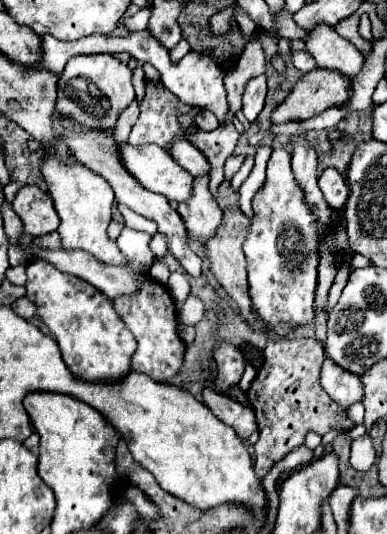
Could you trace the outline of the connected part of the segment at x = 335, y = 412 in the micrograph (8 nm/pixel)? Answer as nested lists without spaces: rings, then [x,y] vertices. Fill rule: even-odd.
[[[295,338],[295,340],[277,340],[277,342],[267,342],[265,348],[265,364],[257,372],[251,388],[247,390],[247,400],[251,402],[255,414],[257,414],[257,424],[259,424],[259,442],[253,446],[255,450],[255,472],[259,478],[263,478],[275,462],[279,462],[287,452],[293,448],[301,446],[305,442],[307,432],[317,432],[325,434],[329,428],[351,428],[351,422],[341,422],[341,408],[329,398],[329,394],[323,390],[319,376],[321,376],[321,366],[325,360],[323,346],[315,338]]]

